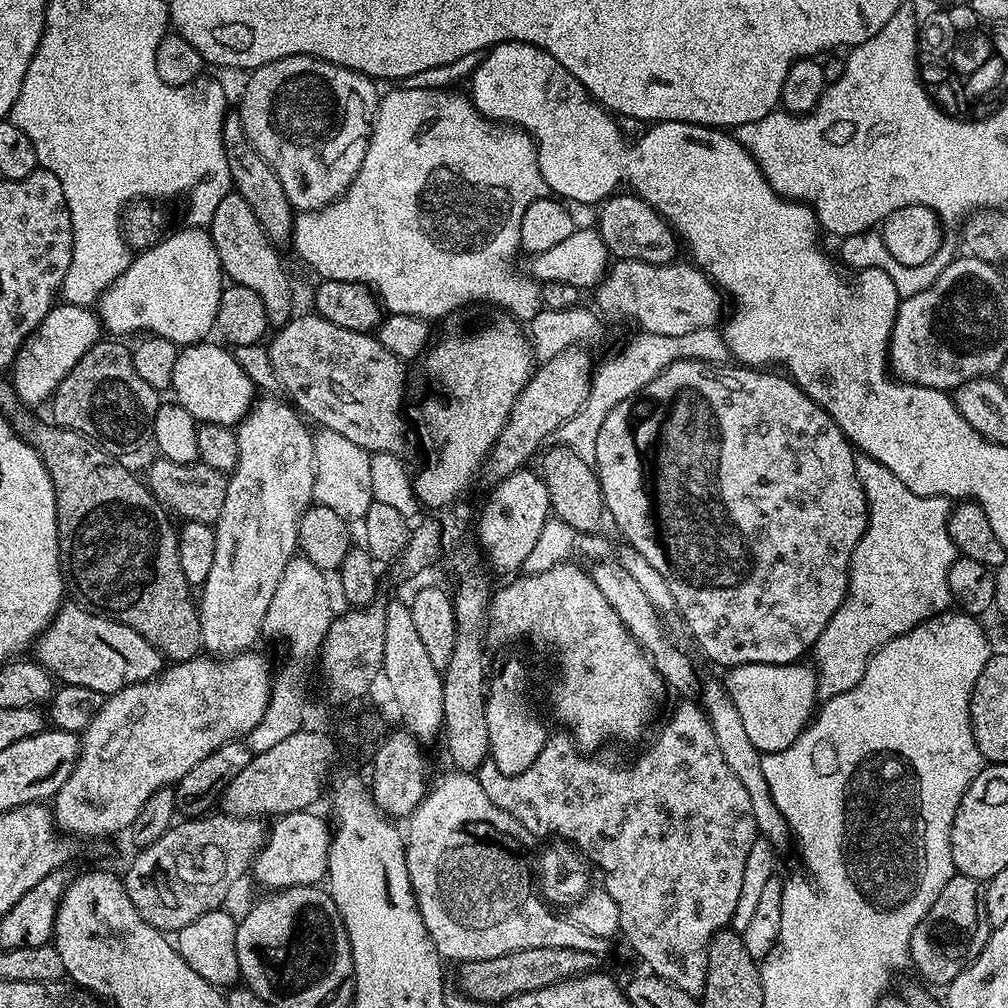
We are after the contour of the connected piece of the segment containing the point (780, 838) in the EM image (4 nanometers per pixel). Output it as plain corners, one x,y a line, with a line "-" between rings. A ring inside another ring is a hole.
719,679
712,680
703,685
702,707
704,715
708,717
710,726
714,730
714,742
718,742
718,750
722,750
722,758
734,774
738,774
738,782
746,786
746,794
750,794
750,806
754,810
754,822
756,831
772,844
776,850
780,850
784,843
789,843
790,833
788,824
784,820
784,815
774,806
770,790
766,786
766,778
762,774
760,758
762,753
750,742
750,737
746,735
746,730
742,726
742,718
738,714
738,709
734,707
734,702
728,697
728,691
724,689
723,683

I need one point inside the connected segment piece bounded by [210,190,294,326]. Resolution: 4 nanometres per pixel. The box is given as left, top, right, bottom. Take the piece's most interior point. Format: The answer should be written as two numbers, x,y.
249,258

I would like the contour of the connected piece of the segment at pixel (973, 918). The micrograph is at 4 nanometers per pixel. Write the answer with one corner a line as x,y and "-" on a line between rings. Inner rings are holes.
959,874
952,876
950,882
942,886
942,894
938,894
934,906
926,910
926,918
914,926
908,952
911,967
916,967
929,980
929,985
946,986
958,978
958,974
962,974
962,970
966,970
966,966
978,958
978,954
982,954
982,946
986,946
989,931
981,881

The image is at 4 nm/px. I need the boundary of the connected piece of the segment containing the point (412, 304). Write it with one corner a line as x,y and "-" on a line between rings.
403,86
393,88
396,88
393,92
388,92
385,96
383,93
379,97
376,105
376,119
372,122
372,132
368,136
368,149
362,158
362,166
354,182
350,182
347,190
325,208
321,208
318,212
305,212
293,219
291,247
296,247
297,254
317,272
320,280
367,284
382,301
383,307
393,316
406,314
436,322
451,314
453,310
460,310
477,302
487,302
489,305
503,308
505,312
515,316
521,322
531,322
534,314
538,314
542,307
540,289
537,283
527,275
516,276
512,270
512,259
515,258
516,252
521,251
520,231
522,230
522,214
526,214
526,206
541,199
546,192
536,157
536,141
522,128
481,116
480,111
472,105
471,99
467,95
459,96
456,90

